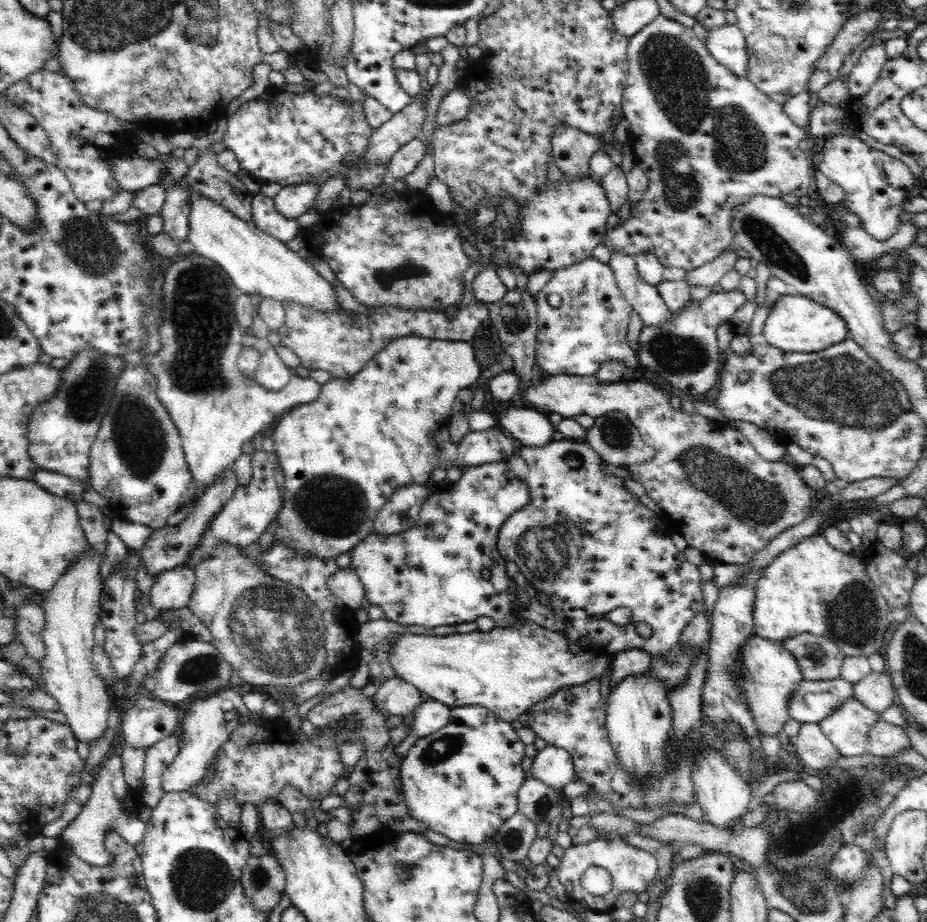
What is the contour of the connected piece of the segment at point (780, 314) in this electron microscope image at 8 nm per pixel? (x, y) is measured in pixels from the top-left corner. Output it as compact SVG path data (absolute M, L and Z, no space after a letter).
M790 291L773 297L760 340L784 352L815 353L840 342L846 336L845 322L833 310L807 296Z

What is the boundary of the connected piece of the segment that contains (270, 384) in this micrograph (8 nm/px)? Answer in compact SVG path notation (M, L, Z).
M252 338L248 342L260 353L259 365L252 378L266 390L282 390L293 376L290 367L284 365L267 339Z

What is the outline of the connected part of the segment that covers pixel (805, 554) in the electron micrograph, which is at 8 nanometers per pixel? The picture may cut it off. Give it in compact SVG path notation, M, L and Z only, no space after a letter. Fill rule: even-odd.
M812 535L780 553L761 570L753 590L753 629L771 641L790 638L801 632L831 640L846 657L868 656L878 652L890 624L889 606L866 567L852 554L844 554L828 544L824 535Z

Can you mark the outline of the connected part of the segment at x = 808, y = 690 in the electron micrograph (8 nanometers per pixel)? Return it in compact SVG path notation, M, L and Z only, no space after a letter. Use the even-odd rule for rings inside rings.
M840 678L832 681L800 680L787 700L789 718L800 723L819 723L846 697L853 697L852 685Z

